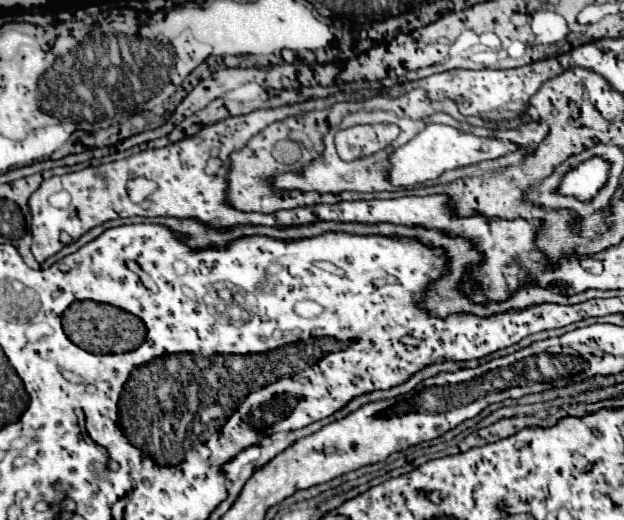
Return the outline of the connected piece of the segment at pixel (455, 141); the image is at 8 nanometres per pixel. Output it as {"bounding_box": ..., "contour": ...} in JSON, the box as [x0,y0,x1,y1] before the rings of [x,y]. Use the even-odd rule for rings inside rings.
{"bounding_box":[389,125,517,187],"contour":[[[427,125],[415,139],[399,147],[391,155],[391,173],[389,179],[395,187],[413,187],[421,181],[429,181],[433,177],[439,177],[447,169],[457,169],[461,165],[473,165],[485,159],[495,159],[499,155],[505,155],[509,151],[515,151],[517,147],[513,143],[501,141],[501,139],[483,139],[469,133],[463,133],[459,129],[453,129],[449,125]]]}

